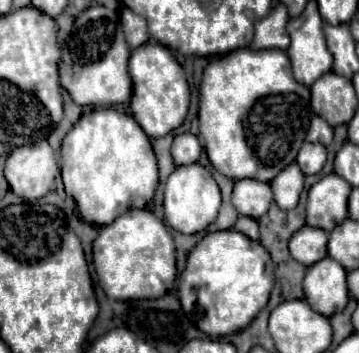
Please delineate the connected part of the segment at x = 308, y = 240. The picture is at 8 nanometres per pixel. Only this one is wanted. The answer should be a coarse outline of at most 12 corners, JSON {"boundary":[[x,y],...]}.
{"boundary":[[306,225],[290,253],[310,267],[328,255],[328,233]]}

